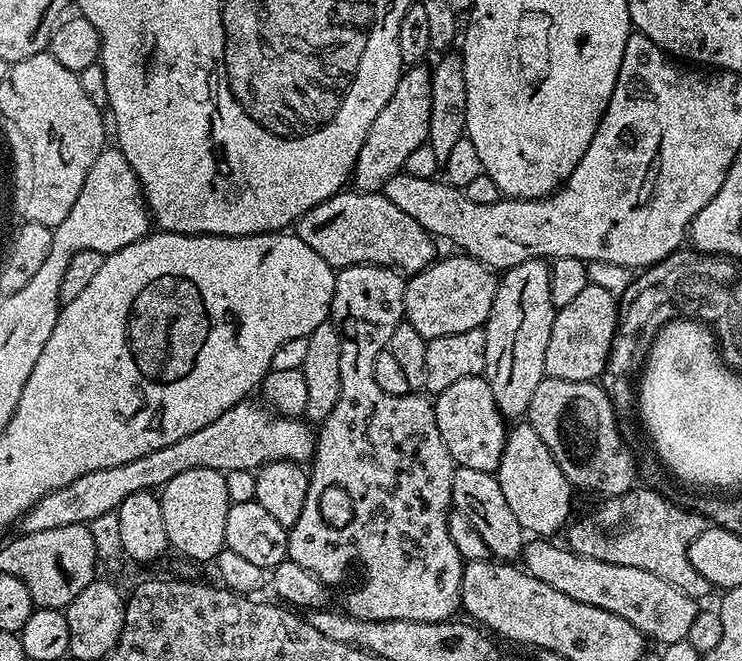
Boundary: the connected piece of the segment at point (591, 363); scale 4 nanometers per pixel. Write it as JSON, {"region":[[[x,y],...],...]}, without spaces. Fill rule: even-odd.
{"region":[[[589,284],[586,290],[581,290],[578,298],[570,302],[570,306],[562,306],[553,318],[550,330],[550,340],[546,347],[545,377],[562,378],[566,382],[596,382],[608,365],[608,355],[612,353],[612,340],[616,336],[616,317],[618,315],[618,300],[610,294],[610,290],[602,290],[602,286]]]}

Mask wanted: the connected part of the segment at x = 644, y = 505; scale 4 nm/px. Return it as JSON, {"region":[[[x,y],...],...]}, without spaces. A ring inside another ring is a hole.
{"region":[[[633,486],[620,496],[609,496],[601,501],[593,512],[577,520],[575,517],[567,525],[567,547],[586,558],[650,570],[650,574],[658,574],[658,578],[670,582],[670,586],[682,590],[693,600],[703,601],[703,596],[710,592],[710,585],[698,570],[694,570],[688,547],[704,531],[704,516],[691,508],[681,507],[648,486]]]}

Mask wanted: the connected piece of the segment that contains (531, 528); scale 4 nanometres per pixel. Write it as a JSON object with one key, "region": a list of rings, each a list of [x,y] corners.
{"region":[[[527,422],[520,423],[516,429],[508,432],[500,466],[494,475],[502,486],[502,495],[510,505],[514,518],[518,518],[525,533],[552,538],[560,527],[561,531],[569,523],[568,511],[572,508],[574,486],[566,474],[562,474],[558,462],[554,462],[554,454],[550,454],[546,442],[538,438],[538,430],[534,430]]]}

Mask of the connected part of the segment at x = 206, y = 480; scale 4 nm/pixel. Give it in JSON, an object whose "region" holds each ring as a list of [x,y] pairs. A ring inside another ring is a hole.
{"region":[[[219,468],[182,470],[182,474],[170,478],[170,482],[166,482],[164,487],[159,489],[158,495],[169,545],[192,560],[215,561],[218,553],[225,548],[229,502],[224,473]]]}

